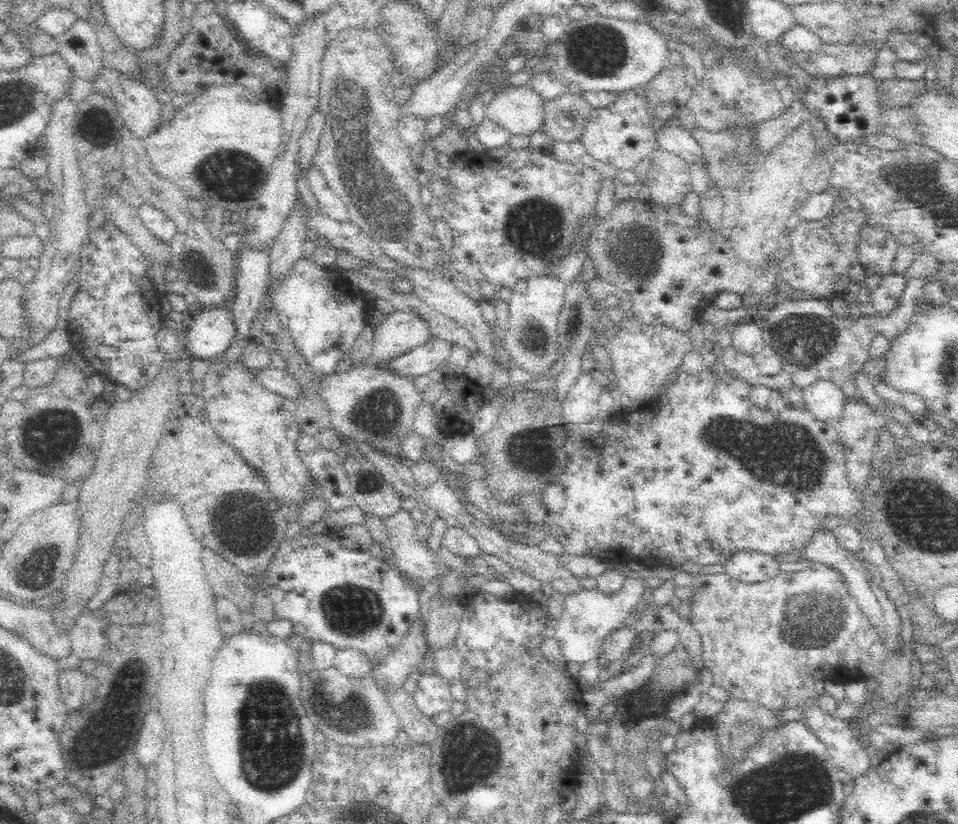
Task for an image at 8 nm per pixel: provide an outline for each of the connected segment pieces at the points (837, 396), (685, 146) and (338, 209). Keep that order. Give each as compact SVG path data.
M822 379L802 388L804 406L818 416L818 419L828 421L828 418L838 419L846 400L846 395L832 379Z
M662 124L662 126L658 126L654 130L656 146L684 157L691 167L703 167L706 160L700 152L701 146L692 135L691 131L682 128L682 126L666 126L666 124Z
M313 166L306 183L314 192L315 203L313 206L318 212L339 221L349 220L346 203L327 185L324 177Z

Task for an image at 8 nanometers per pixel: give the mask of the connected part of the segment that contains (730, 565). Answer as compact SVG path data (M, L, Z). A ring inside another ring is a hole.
M738 551L732 553L724 562L724 570L734 579L755 583L776 576L780 569L776 557L760 551Z

